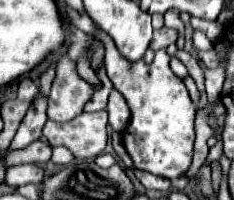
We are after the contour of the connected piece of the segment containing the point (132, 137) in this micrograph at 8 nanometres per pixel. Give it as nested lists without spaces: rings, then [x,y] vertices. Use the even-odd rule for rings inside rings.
[[[98,28],[98,40],[106,46],[106,74],[112,80],[114,88],[126,98],[132,118],[128,128],[122,132],[124,146],[134,160],[134,168],[160,174],[168,180],[180,178],[190,162],[192,162],[192,148],[194,148],[194,118],[196,106],[188,96],[184,82],[170,70],[170,56],[166,50],[156,52],[154,62],[148,66],[144,60],[130,62],[116,50],[116,44]]]

